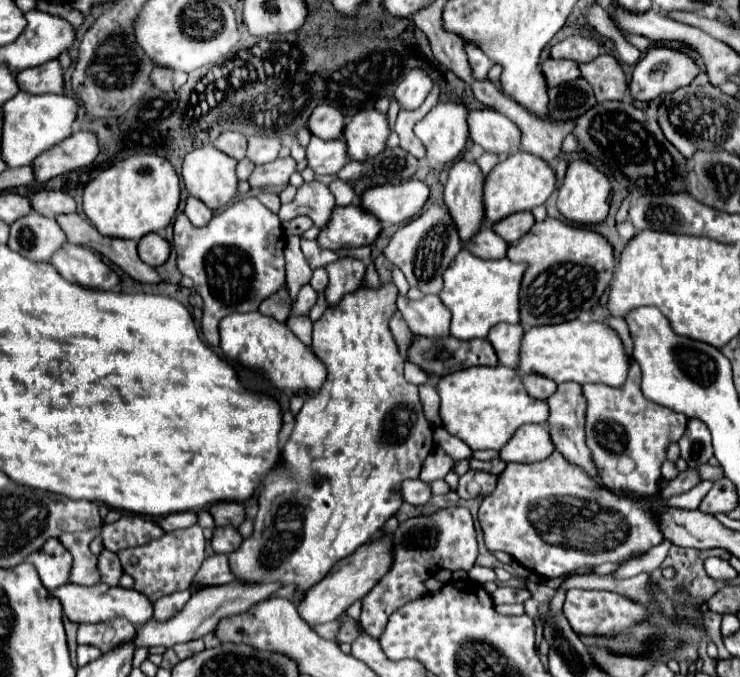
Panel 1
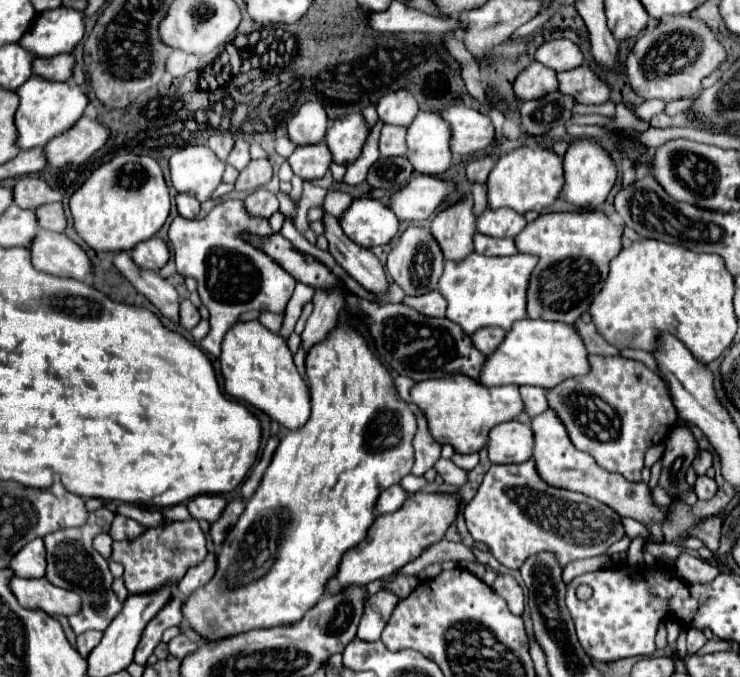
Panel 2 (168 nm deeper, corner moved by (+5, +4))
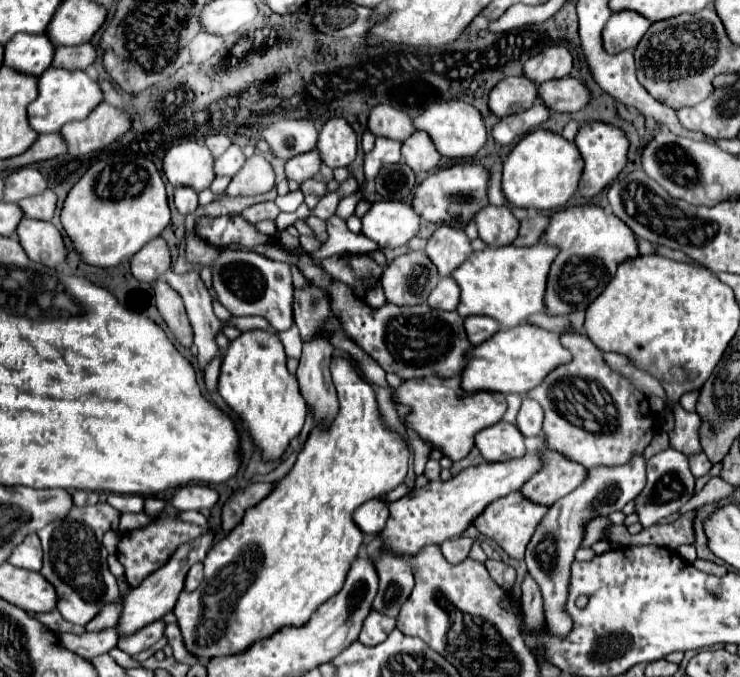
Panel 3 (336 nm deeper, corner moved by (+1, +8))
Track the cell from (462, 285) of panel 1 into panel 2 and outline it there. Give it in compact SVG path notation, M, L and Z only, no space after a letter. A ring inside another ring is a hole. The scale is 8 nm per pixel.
M471 253L463 261L445 261L445 271L439 279L437 291L447 297L447 319L455 321L467 335L473 335L481 327L501 327L505 331L525 313L525 291L531 269L537 265L535 255L511 255L511 257L487 257Z

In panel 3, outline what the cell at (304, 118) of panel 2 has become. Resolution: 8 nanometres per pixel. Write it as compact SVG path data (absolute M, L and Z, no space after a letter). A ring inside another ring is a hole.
M311 119L277 121L263 127L259 135L269 145L271 155L283 161L315 149L317 141L317 129Z

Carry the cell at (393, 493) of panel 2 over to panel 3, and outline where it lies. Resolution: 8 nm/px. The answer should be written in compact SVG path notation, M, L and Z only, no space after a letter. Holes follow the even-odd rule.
M371 499L363 503L355 513L353 521L365 535L377 535L383 531L383 525L389 517L387 503L383 499Z

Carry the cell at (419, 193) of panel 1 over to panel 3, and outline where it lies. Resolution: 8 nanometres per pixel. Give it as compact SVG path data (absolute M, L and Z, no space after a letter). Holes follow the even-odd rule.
M457 163L449 169L441 169L429 175L421 185L417 185L413 197L413 209L429 223L449 223L453 219L459 219L461 223L469 223L483 207L489 205L487 199L489 177L491 173L483 165Z

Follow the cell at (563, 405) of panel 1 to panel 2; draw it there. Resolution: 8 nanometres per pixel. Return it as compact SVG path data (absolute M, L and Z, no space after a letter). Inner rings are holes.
M547 409L545 413L541 413L539 417L533 419L531 429L535 433L535 447L533 447L533 459L537 463L539 475L555 487L565 487L571 491L579 491L585 493L605 505L609 505L611 509L615 509L621 517L631 517L643 525L651 525L651 523L659 523L663 525L667 521L667 513L669 507L657 505L653 501L651 489L639 481L639 483L631 483L625 477L617 475L617 473L607 473L605 469L601 469L595 459L579 449L575 449L575 445L571 443L571 439L567 437L567 429L563 425L563 421L559 419L559 415L555 413L555 409Z

